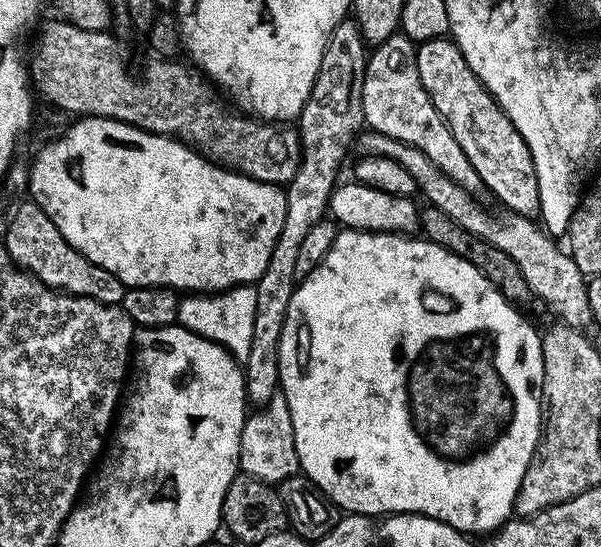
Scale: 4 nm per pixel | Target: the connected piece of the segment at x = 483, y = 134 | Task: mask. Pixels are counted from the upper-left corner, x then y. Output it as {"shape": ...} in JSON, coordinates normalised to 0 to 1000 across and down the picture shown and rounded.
{"shape":[[[747,69],[699,75],[694,80],[694,119],[697,143],[724,201],[730,201],[740,229],[750,245],[757,245],[757,260],[770,267],[770,282],[777,282],[784,303],[790,303],[790,318],[797,318],[802,338],[815,344],[847,378],[849,389],[892,397],[897,389],[897,340],[884,274],[840,203],[787,133],[759,79]]]}

